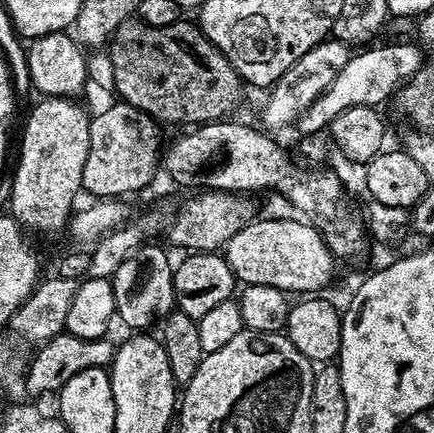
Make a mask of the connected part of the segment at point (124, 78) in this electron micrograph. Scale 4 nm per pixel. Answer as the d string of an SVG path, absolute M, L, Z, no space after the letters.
M131 17L126 19L116 29L114 38L108 44L108 54L112 61L115 74L114 91L123 103L153 115L161 124L186 123L182 125L197 125L200 123L216 123L225 120L238 107L242 99L243 80L238 70L212 45L212 41L203 33L197 22L179 21L172 25L157 27L148 25L143 19Z

